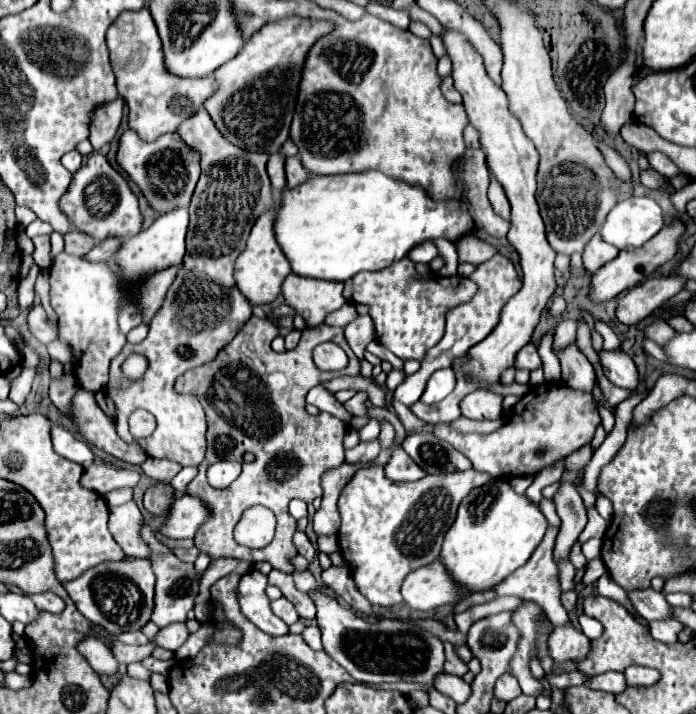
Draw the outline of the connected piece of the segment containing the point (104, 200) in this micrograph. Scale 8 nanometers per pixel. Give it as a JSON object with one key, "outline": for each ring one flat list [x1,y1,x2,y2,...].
{"outline":[[100,152,90,156,76,172,76,178,72,178,68,192,60,200,60,208,78,230,98,240,104,240,106,236,134,236,142,230,144,218,138,206,138,196]]}

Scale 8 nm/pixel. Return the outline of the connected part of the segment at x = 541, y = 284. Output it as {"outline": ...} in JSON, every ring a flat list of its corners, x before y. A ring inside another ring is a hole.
{"outline":[[446,30,442,34,444,46,448,50,448,56,452,60,452,78,454,78,454,88,462,94,464,108,468,112,470,124,480,132,480,144,482,150,486,152,486,164,492,174,504,188,510,204,512,204,512,218,510,218,510,232,508,232,508,242,514,246,514,250,520,256,520,266,524,272,524,284,514,294,514,298,502,308,500,312,500,322,496,328,472,350,468,350,468,360,462,362,460,366,454,368,456,372,456,388,454,392,444,398,438,404,422,404,416,402,410,406,410,410,424,422,428,424,438,424,438,422,454,422,458,420,460,414,460,402,464,396,476,390,488,390,492,384,496,384,506,368,514,366,514,358,522,346,526,346,532,338,532,332,538,324,542,308,550,302,554,290,556,290,556,280,554,280,554,258,556,252,548,246,546,232,544,232,544,222,538,214,538,202,536,202,536,168,538,168,538,152,524,134,520,122,510,114,508,110,508,100,506,94,500,86,488,78,488,72,484,70,482,56,470,46,470,42,458,34]]}

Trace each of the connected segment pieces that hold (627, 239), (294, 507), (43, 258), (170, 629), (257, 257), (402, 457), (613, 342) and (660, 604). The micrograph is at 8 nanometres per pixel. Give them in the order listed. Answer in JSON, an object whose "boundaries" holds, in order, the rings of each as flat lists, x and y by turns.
{"boundaries":[[[630,196,610,210,600,234,608,244,620,250,628,246,638,248,656,236,662,226,666,226,666,220,656,200,648,196]],[[293,499,289,503,289,512,296,519,307,517,308,515,308,506,304,500]],[[36,236,34,240,34,262,42,268,42,270,48,270,52,260,50,260,50,236]],[[184,622,180,624,172,624,172,626,166,626,162,630,158,630,158,634,154,636,152,644,158,646,158,648,166,648,166,650,178,650,188,638,188,630,184,626]],[[276,198,276,204,270,210,260,214,256,224,252,226,250,238,246,242,246,250,236,260,236,272,234,272,236,284,238,284,240,292,252,304,270,304,270,302,274,302,282,294,282,290,280,290,282,280,290,274,290,262,284,256,284,252,280,250,280,244,276,242,276,234,274,234,274,220,276,220,278,202,280,202,280,198]],[[396,448,392,454,392,460,384,466,386,478,400,482,400,480,420,480,426,476,426,472,408,458,408,454,402,448]],[[596,320,596,332,604,338,604,348,606,348,606,350,616,350,616,348,620,348,618,336,616,336,604,322]],[[652,588,628,592,628,596,630,596,632,604,636,606,638,614,640,614,642,618,646,618,648,622,674,618,674,616,672,616,672,606,670,606,668,600,664,598,664,594,658,594,658,592,652,590]]]}

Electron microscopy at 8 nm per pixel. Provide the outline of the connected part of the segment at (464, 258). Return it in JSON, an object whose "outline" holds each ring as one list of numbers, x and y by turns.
{"outline":[[470,234,462,236,457,241,456,249,458,256,460,256,460,262,470,262,470,264,482,264,482,262,490,260,496,254,494,246,482,242,482,240,476,240]]}

